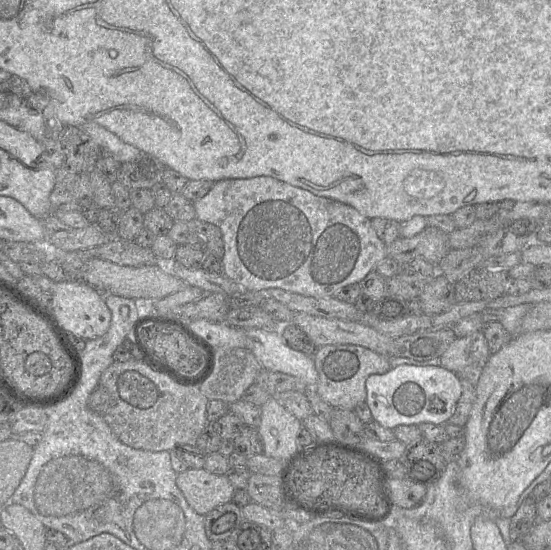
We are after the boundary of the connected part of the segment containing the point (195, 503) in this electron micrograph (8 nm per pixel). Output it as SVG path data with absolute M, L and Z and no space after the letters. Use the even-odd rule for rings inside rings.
M204 468L177 474L176 484L189 506L202 516L231 502L236 490L226 475L215 475Z

